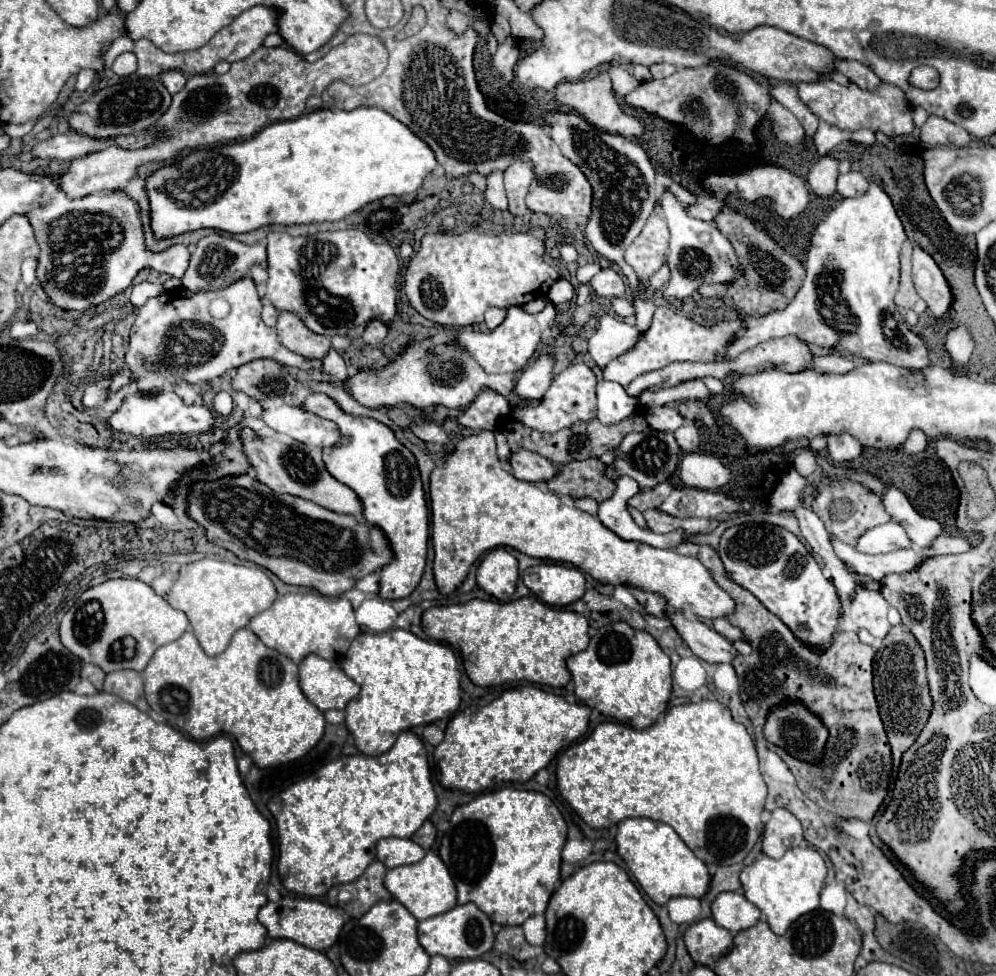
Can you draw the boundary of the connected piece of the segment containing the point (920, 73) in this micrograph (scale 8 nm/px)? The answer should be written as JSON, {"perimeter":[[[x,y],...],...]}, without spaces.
{"perimeter":[[[929,65],[917,67],[911,75],[913,75],[911,85],[927,85],[931,89],[935,89],[939,85],[939,73],[933,67],[929,67]]]}

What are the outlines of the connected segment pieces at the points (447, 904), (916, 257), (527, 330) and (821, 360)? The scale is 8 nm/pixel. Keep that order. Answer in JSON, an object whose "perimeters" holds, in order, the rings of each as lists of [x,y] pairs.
{"perimeters":[[[[427,851],[427,855],[413,865],[403,865],[389,869],[385,875],[385,887],[393,893],[393,897],[403,903],[411,915],[415,915],[419,921],[441,915],[457,905],[457,889],[455,883],[441,861],[441,857],[435,851]]],[[[921,247],[913,249],[913,281],[921,299],[927,301],[929,311],[937,319],[945,317],[949,311],[949,301],[953,301],[953,297],[949,297],[949,283],[933,257],[929,257],[929,253]]],[[[547,301],[545,309],[535,315],[523,311],[523,307],[509,307],[505,321],[497,329],[493,329],[493,331],[461,331],[457,341],[461,347],[469,349],[469,353],[477,359],[477,363],[487,373],[517,373],[535,355],[537,345],[541,341],[541,333],[553,323],[553,319],[555,319],[555,307],[551,301]]],[[[815,355],[813,357],[815,369],[825,369],[825,373],[849,373],[849,369],[855,369],[855,361],[843,355]]]]}

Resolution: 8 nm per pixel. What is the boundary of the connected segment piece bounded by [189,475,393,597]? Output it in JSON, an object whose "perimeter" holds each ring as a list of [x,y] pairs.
{"perimeter":[[[249,475],[227,477],[213,483],[197,483],[189,495],[189,515],[207,531],[207,539],[211,543],[233,551],[239,559],[247,559],[269,569],[283,583],[313,587],[321,595],[329,597],[343,595],[345,591],[355,587],[357,579],[363,579],[365,575],[393,561],[389,539],[377,525],[367,523],[363,517],[359,517],[357,521],[357,517],[353,515],[333,513],[301,497],[273,493],[267,485],[259,481],[255,483],[255,479],[251,479]]]}

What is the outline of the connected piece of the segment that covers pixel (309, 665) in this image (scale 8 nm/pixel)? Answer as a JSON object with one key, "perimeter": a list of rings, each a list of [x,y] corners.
{"perimeter":[[[307,655],[299,663],[299,685],[307,699],[323,713],[329,709],[345,709],[359,693],[359,685],[343,673],[337,661],[327,661],[319,655]]]}

